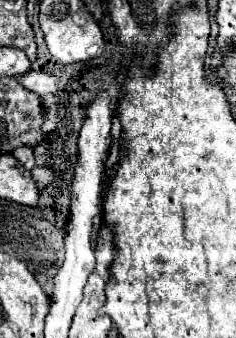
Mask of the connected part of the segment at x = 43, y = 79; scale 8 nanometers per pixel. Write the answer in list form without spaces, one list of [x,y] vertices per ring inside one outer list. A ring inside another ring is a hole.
[[[29,70],[25,76],[19,78],[19,82],[21,82],[23,88],[29,88],[31,92],[35,92],[35,94],[39,94],[39,96],[57,92],[57,82],[55,82],[55,78],[49,76],[49,74],[43,74],[43,72],[33,72],[33,70]]]

